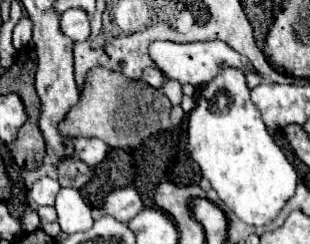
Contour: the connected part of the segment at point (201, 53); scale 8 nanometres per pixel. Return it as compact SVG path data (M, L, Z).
M154 41L148 47L150 59L154 61L154 65L164 73L164 77L174 79L178 83L190 83L194 87L202 87L206 85L218 71L220 65L232 65L238 69L252 69L248 65L248 61L244 61L244 57L240 57L240 53L236 53L234 49L230 49L228 45L224 45L222 41L204 41L204 43L174 43L174 41Z

